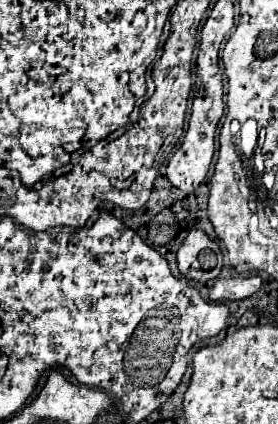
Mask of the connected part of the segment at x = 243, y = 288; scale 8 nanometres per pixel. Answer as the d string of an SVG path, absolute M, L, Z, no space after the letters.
M251 275L251 277L227 277L227 279L215 279L211 287L211 301L225 301L225 299L245 299L251 297L253 293L259 291L261 287L261 277Z

